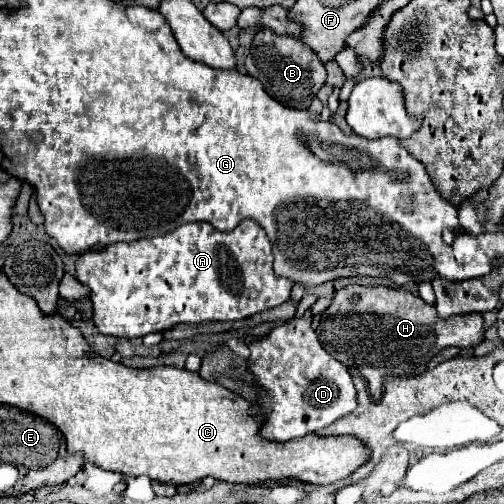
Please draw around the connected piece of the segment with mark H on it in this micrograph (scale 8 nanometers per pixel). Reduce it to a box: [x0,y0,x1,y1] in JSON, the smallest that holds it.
[318,285,486,377]

